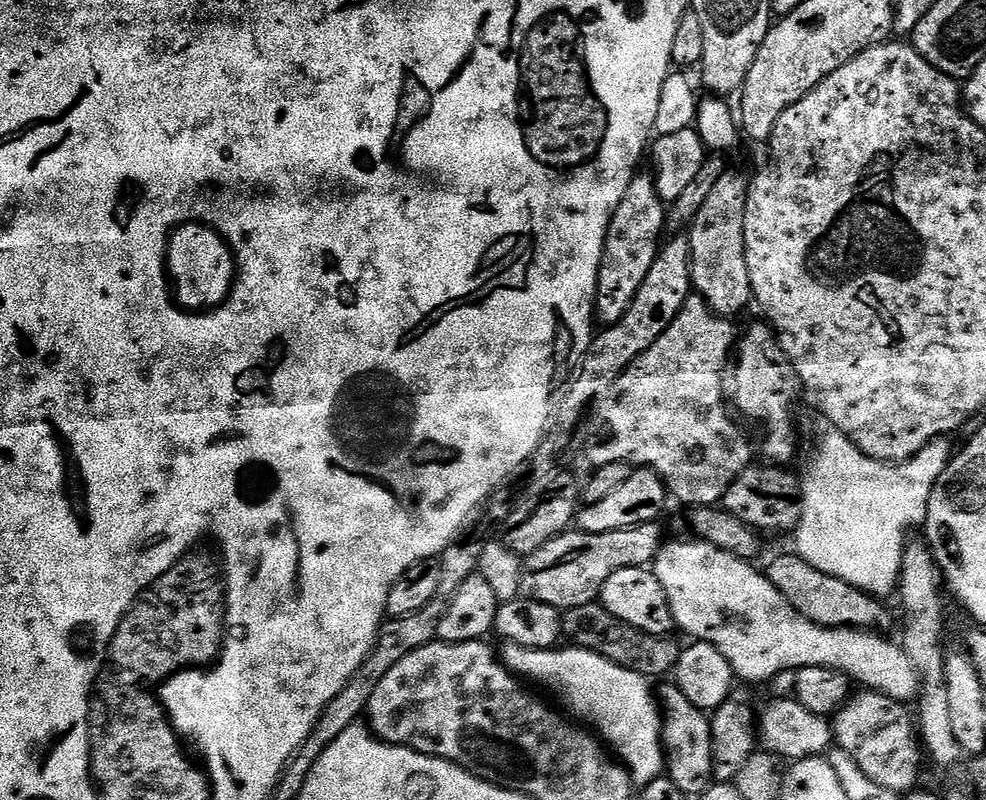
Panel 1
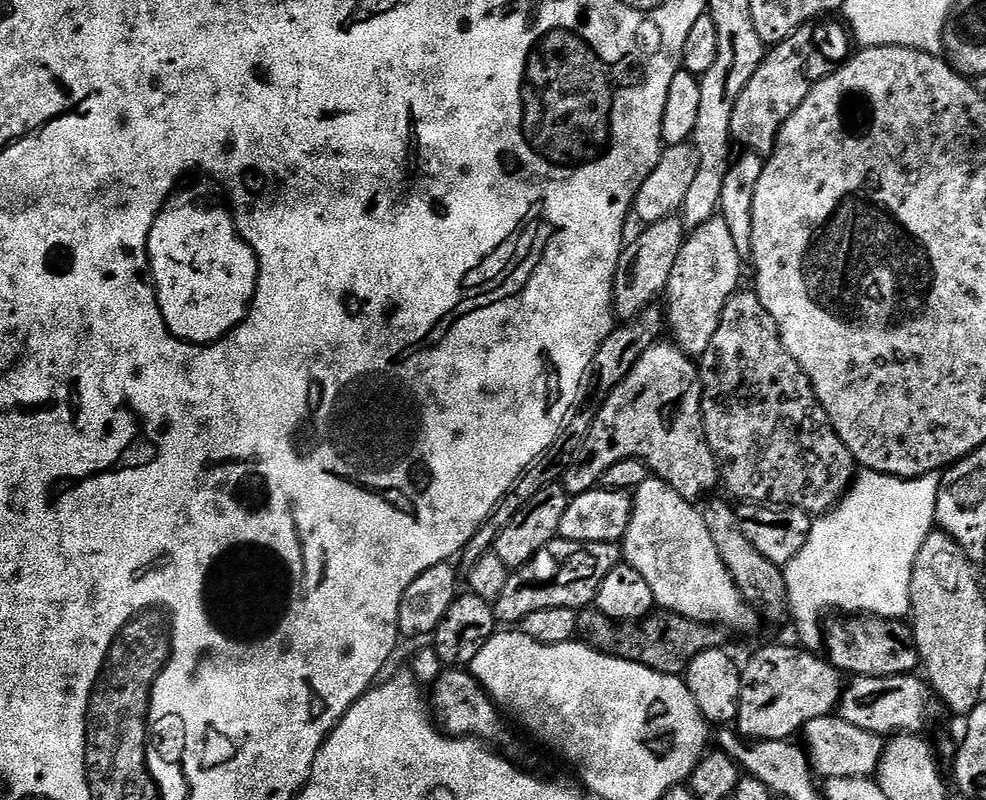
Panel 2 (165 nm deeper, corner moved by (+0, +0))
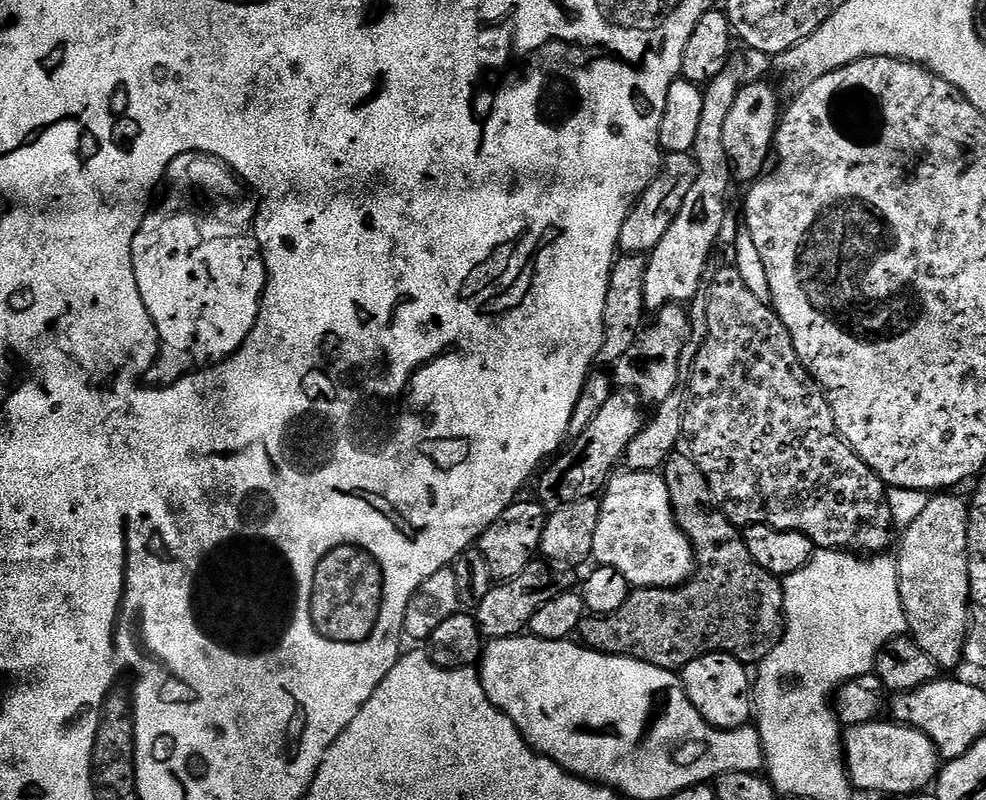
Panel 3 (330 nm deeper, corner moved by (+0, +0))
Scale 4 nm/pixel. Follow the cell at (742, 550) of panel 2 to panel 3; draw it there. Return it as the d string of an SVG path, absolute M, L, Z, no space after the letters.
M673 454L668 457L662 475L666 490L670 490L672 513L676 515L678 526L688 536L699 567L683 584L675 588L636 588L629 591L626 602L622 602L618 610L605 616L585 615L578 629L579 639L585 648L593 648L594 651L607 656L641 660L650 666L665 668L668 672L679 673L690 662L715 652L728 652L746 666L759 665L784 637L783 583L762 570L762 566L758 566L754 558L750 558L743 531L720 509L710 490L710 482L706 482L702 470L698 470L691 455L680 455Z

